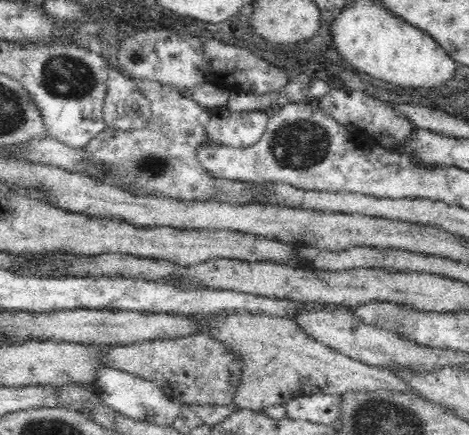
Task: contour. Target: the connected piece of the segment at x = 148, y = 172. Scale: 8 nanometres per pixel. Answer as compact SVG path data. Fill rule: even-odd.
M136 77L134 79L140 92L148 97L152 103L152 119L150 124L142 129L114 129L107 127L101 131L87 146L83 149L93 154L98 161L104 161L105 165L113 169L113 173L122 175L126 182L138 181L140 186L145 189L152 189L154 195L159 197L168 197L183 199L184 201L208 201L212 200L212 195L218 190L225 194L222 201L228 203L258 204L258 200L252 200L250 192L246 191L246 184L240 181L214 179L198 159L198 146L203 143L205 137L205 124L209 121L212 110L200 106L192 98L188 98L176 89L169 82L154 81L148 77Z

